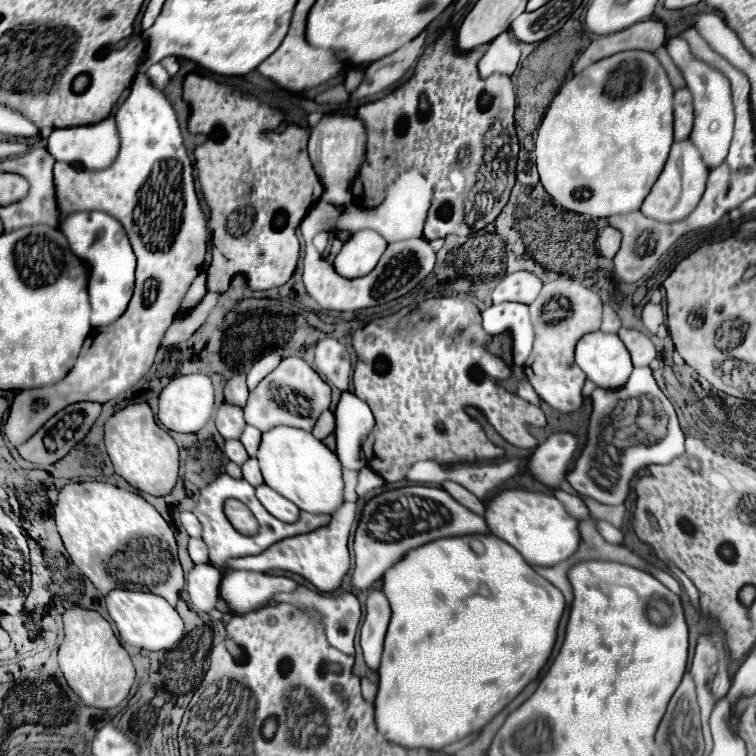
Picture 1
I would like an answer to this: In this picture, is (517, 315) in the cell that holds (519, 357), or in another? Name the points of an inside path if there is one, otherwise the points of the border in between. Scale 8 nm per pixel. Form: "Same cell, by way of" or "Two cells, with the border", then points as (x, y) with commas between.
Same cell, by way of (519, 327)

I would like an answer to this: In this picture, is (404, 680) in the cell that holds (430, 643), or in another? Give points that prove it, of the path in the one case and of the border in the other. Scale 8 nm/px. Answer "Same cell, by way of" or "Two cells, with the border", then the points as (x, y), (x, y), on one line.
Same cell, by way of (419, 660)

